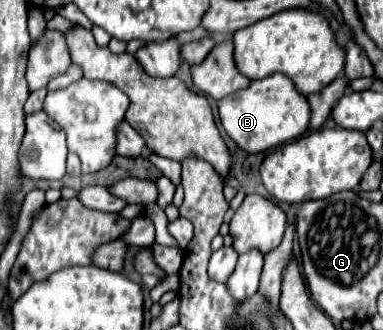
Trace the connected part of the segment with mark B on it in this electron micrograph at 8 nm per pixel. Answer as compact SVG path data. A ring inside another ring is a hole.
M269 75L261 81L251 81L251 85L239 93L223 97L219 103L221 125L227 135L245 151L259 153L271 147L289 143L307 133L307 123L311 117L311 107L307 107L307 97L295 91L291 79L283 75Z

